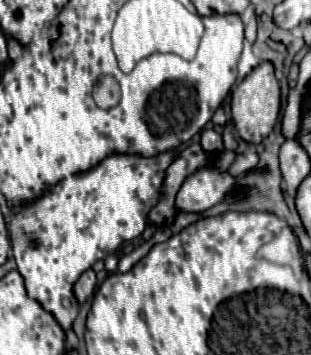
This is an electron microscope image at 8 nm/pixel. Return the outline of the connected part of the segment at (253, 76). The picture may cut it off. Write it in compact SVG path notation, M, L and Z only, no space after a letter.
M264 61L252 69L232 91L232 121L238 135L248 143L260 143L274 129L280 111L280 87L272 63Z

